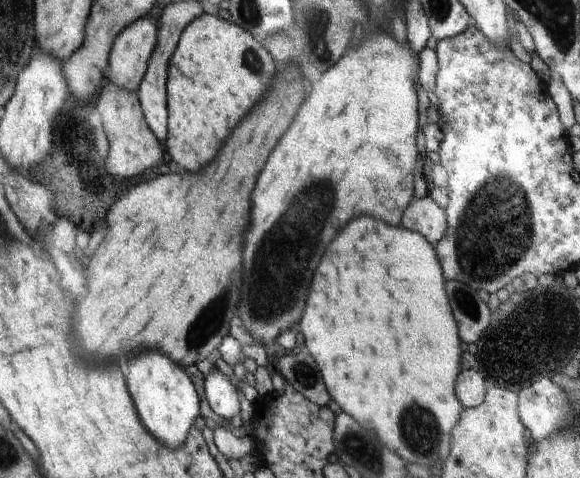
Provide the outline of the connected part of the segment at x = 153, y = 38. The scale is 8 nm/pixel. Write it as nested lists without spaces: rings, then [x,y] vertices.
[[[152,16],[141,18],[118,38],[111,57],[112,84],[139,92],[160,40],[160,22]]]

